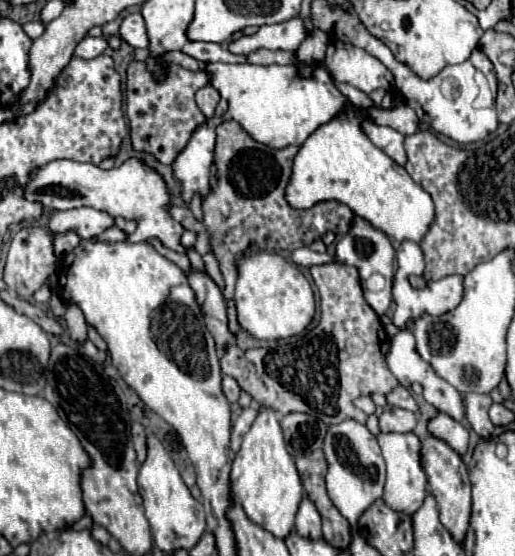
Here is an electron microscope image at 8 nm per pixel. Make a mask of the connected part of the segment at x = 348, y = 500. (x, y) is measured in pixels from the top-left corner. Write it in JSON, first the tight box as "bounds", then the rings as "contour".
{"bounds":[323,420,385,530],"contour":[[[343,420],[341,424],[329,426],[325,434],[323,452],[329,464],[327,472],[327,492],[337,510],[349,520],[349,526],[355,530],[357,520],[373,500],[381,498],[385,486],[385,460],[377,438],[367,430],[367,426],[357,420]]]}

